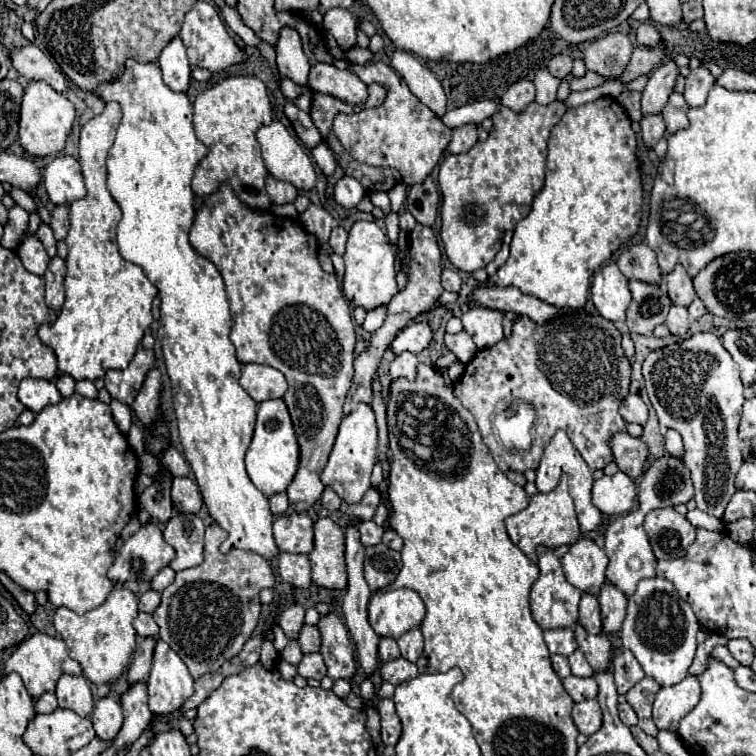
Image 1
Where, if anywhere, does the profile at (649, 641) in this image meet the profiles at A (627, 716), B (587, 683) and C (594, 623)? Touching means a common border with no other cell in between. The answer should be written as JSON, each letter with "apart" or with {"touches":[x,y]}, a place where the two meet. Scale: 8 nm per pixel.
{"A":"apart","B":"apart","C":"apart"}

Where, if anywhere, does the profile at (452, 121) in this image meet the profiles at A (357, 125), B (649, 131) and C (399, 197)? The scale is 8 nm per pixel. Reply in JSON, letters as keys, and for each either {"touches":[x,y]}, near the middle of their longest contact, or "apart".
{"A":{"touches":[445,124]},"B":"apart","C":"apart"}

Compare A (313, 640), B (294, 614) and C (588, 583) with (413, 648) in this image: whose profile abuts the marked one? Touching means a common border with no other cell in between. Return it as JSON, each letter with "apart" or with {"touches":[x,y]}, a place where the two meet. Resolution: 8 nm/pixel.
{"A":"apart","B":"apart","C":"apart"}

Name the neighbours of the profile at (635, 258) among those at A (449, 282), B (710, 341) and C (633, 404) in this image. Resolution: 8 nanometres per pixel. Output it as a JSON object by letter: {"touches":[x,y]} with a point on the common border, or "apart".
{"A":"apart","B":"apart","C":"apart"}

